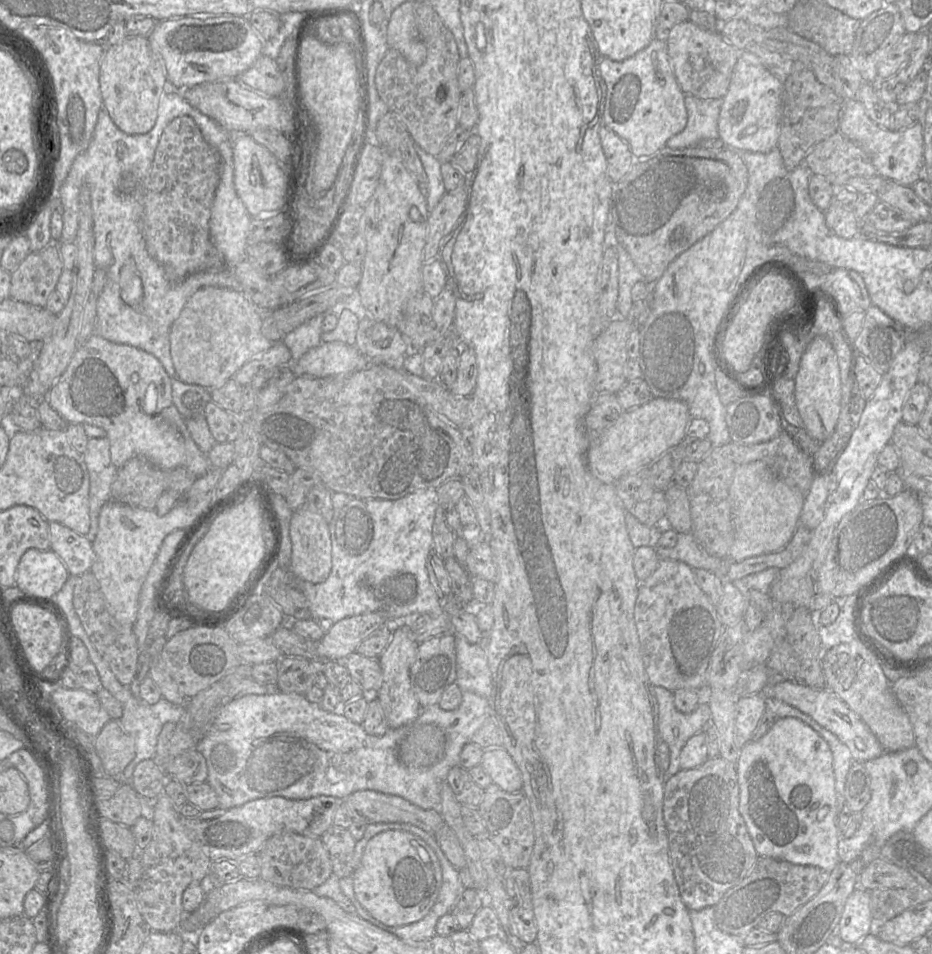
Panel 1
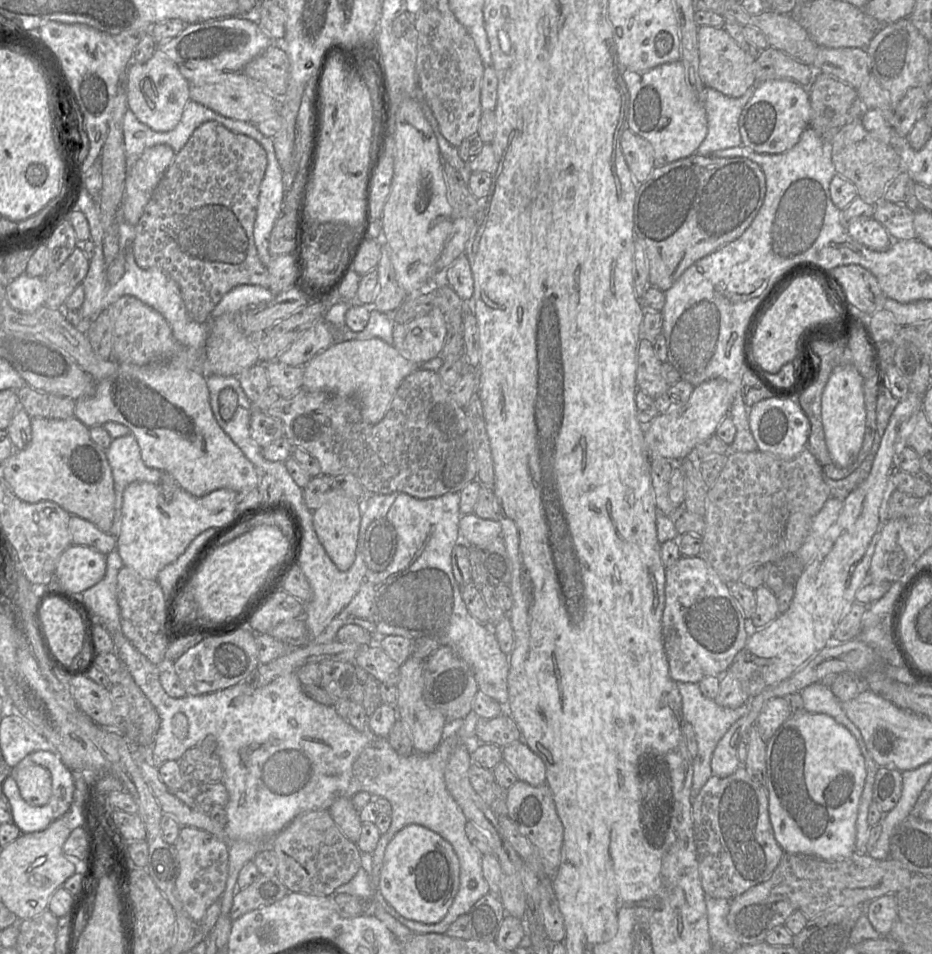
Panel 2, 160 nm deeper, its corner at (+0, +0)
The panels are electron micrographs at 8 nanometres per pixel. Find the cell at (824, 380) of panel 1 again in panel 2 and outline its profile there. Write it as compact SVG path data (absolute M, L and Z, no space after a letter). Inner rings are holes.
M852 364L836 366L822 393L821 421L827 449L838 466L849 467L857 458L864 441L866 418L862 376Z

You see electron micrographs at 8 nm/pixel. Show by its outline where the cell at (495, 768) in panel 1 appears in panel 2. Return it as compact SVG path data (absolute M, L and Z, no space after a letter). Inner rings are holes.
M517 741L502 748L502 762L505 762L519 781L532 786L546 782L546 767L542 759L523 741Z

